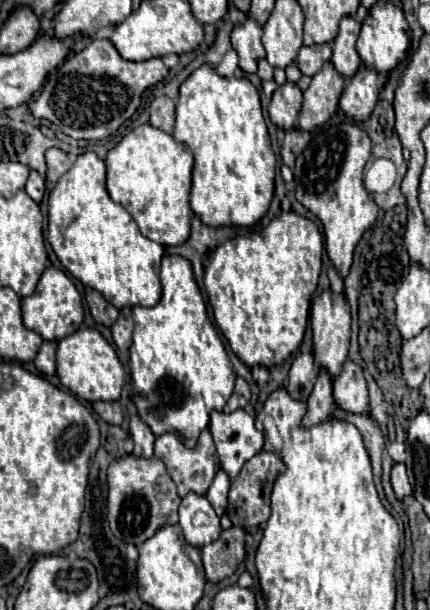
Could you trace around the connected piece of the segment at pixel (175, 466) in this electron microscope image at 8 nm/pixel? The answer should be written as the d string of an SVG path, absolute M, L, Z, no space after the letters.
M208 428L200 434L200 438L198 438L194 448L186 448L184 442L176 434L166 432L166 434L156 438L154 454L166 462L166 468L168 468L172 480L176 482L180 496L186 496L186 492L206 494L210 484L212 484L212 480L214 480L214 476L216 476L216 472L220 470L220 460L216 456L216 446L212 442L212 436L210 436Z

